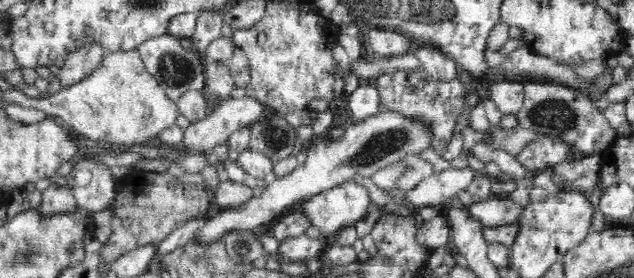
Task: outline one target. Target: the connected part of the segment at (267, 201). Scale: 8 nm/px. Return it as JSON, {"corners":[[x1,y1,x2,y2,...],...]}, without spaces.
{"corners":[[379,112,347,127,340,139,313,139,302,166,298,165,288,175,272,177,260,196,250,198,239,207,216,211,210,218,205,219,204,226,198,228,192,241,198,245,211,245,232,231,259,231,261,227,272,224,285,214,298,211,300,205,309,198,346,181,352,181,356,174,371,177,381,168,398,162,403,156,418,154,430,148,428,127,424,123,404,119,404,115,400,113]]}

